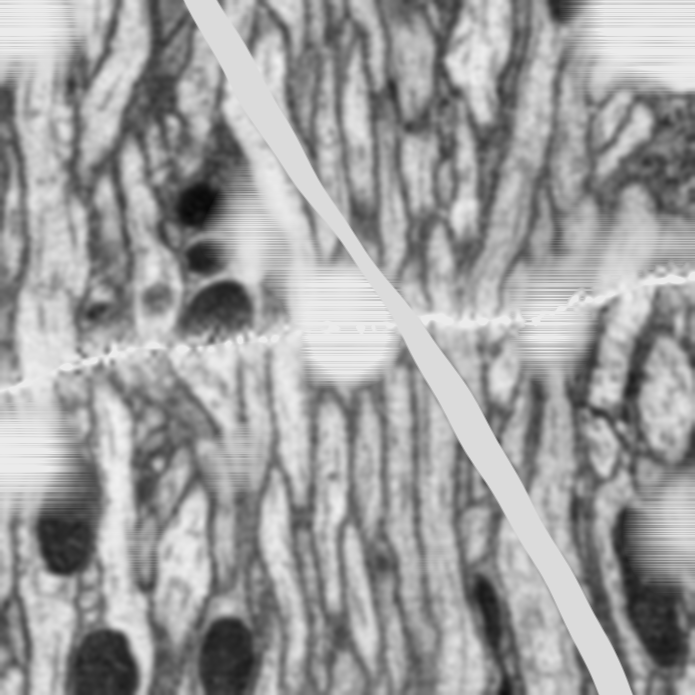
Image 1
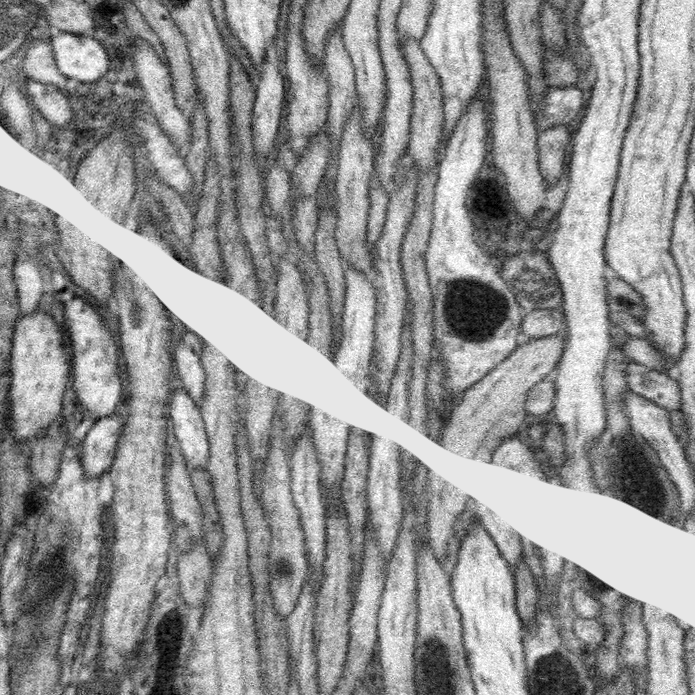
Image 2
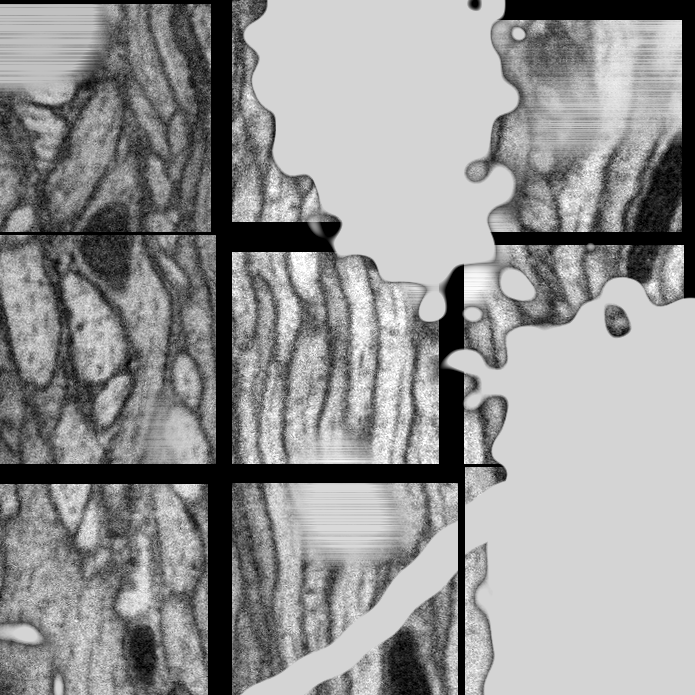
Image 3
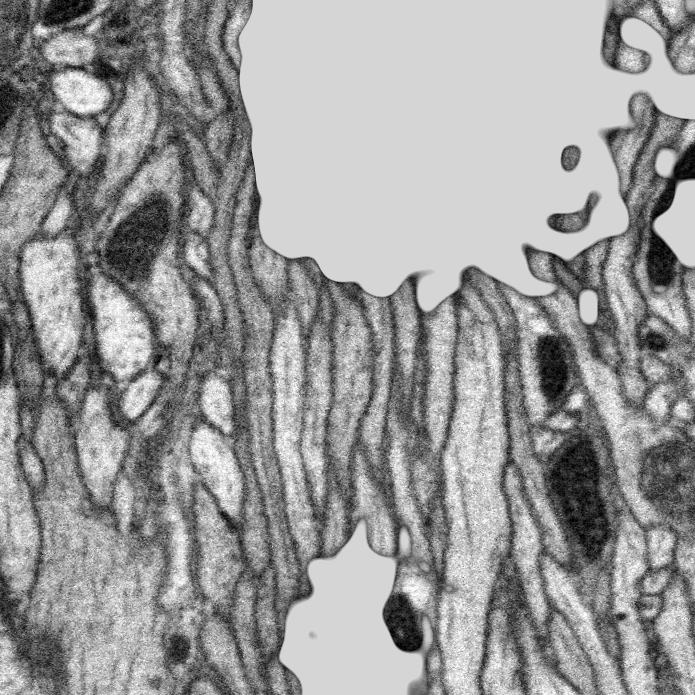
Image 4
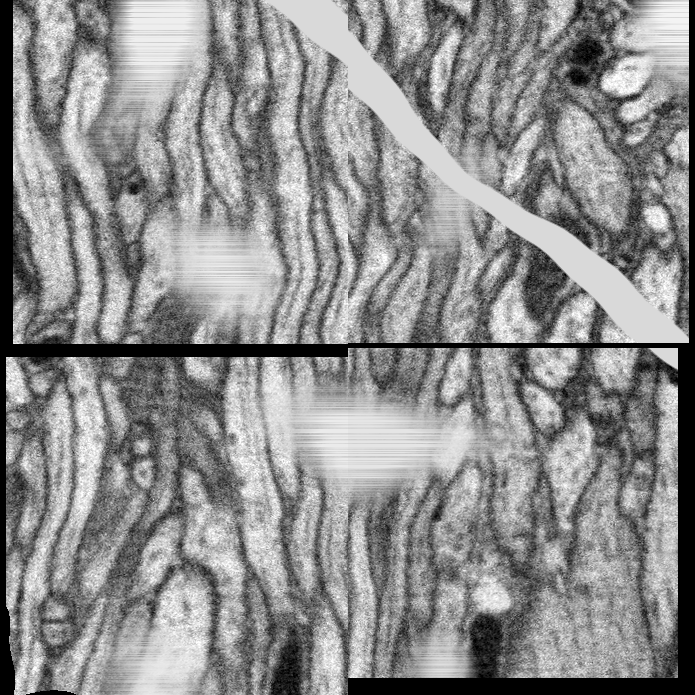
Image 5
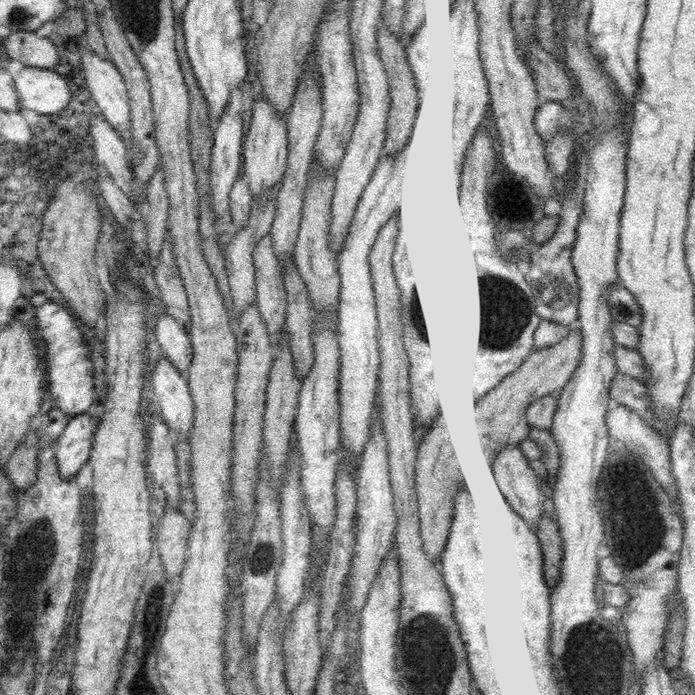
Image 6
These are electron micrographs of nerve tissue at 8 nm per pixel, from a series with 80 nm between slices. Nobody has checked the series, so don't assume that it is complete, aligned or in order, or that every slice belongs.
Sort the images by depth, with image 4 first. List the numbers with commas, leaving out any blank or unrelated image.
4, 3, 5, 2, 6, 1

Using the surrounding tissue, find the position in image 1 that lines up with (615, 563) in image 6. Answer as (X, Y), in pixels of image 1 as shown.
(82, 570)

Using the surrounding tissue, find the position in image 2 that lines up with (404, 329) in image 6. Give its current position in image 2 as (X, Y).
(432, 323)

